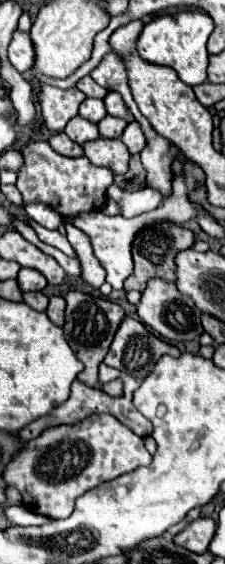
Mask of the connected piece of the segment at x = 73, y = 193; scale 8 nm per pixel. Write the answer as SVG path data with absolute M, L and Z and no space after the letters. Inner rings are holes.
M43 140L29 142L23 148L25 166L19 170L17 188L23 194L23 206L41 202L63 214L65 218L73 218L75 214L101 210L107 202L107 188L113 184L113 172L107 168L93 166L85 156L67 158L51 150L51 146Z

